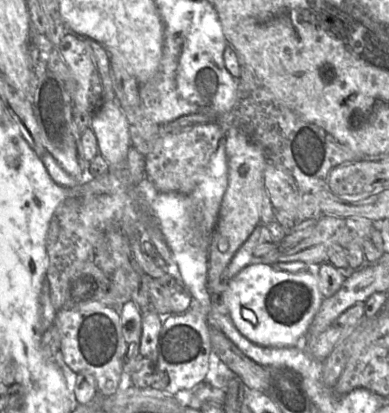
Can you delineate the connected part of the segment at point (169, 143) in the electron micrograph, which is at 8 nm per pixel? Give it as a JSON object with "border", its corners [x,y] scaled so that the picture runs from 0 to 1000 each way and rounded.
{"border":[[[555,295],[504,303],[458,322],[411,322],[391,346],[391,361],[370,378],[373,429],[409,465],[488,470],[578,322],[581,312]]]}

